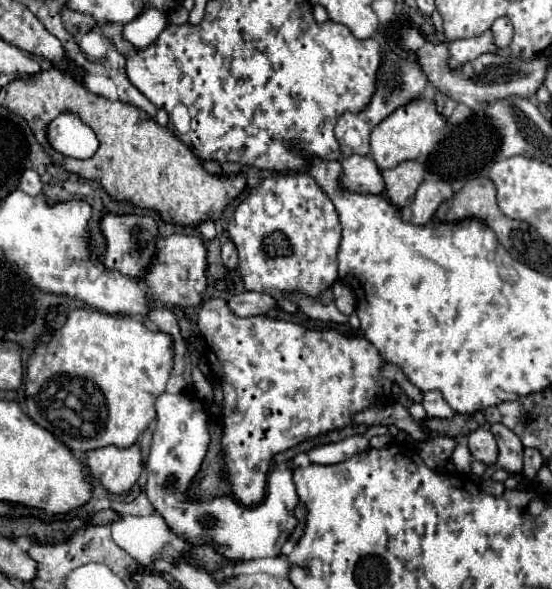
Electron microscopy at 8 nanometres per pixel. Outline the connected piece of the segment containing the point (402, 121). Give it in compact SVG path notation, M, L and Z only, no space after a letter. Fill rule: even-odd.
M413 99L403 107L395 109L387 119L383 119L371 133L371 157L379 165L379 169L391 169L403 161L411 161L417 157L425 157L433 151L433 147L441 139L441 131L445 129L447 119L435 111L435 101L429 99Z

